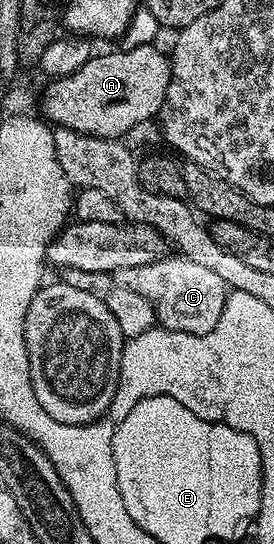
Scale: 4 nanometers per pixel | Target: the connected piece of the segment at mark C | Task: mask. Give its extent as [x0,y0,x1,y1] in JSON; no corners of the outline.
[118,255,230,333]

